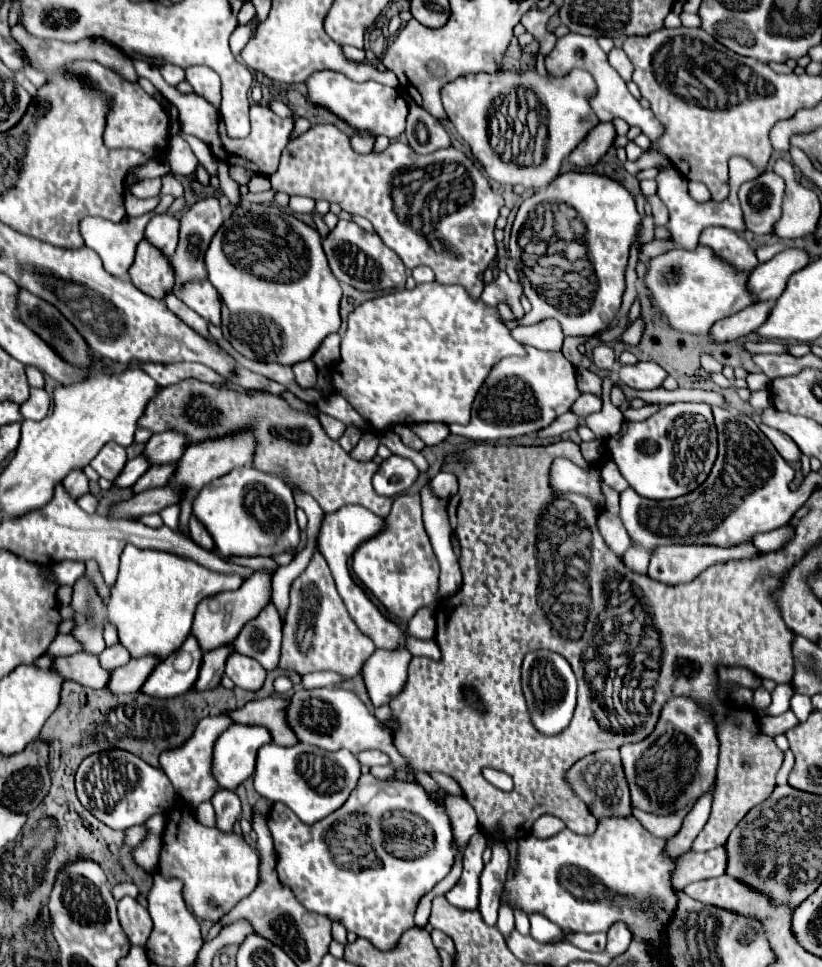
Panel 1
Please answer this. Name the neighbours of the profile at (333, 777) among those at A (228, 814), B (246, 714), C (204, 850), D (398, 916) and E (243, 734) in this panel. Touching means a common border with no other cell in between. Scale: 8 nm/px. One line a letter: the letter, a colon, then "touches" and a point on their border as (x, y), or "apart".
A: apart
B: touches (282, 745)
C: apart
D: touches (320, 819)
E: touches (257, 754)

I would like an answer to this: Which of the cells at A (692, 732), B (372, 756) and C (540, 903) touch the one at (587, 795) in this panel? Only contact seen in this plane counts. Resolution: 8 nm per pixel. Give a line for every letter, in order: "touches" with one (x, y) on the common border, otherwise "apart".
A: touches (625, 778)
B: apart
C: touches (616, 816)

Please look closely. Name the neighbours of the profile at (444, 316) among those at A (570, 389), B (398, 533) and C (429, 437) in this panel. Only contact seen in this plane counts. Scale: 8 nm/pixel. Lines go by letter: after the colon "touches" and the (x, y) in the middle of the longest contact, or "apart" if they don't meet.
A: touches (483, 382)
B: apart
C: touches (428, 422)

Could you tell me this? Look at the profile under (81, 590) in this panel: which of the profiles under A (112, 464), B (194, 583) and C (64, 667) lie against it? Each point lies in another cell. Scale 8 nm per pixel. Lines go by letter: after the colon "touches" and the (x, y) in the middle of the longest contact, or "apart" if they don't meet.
A: apart
B: touches (106, 612)
C: touches (89, 653)

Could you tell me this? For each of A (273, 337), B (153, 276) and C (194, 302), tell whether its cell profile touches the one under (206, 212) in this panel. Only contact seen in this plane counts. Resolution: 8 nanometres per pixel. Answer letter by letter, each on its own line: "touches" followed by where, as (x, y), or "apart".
A: touches (209, 246)
B: touches (173, 271)
C: touches (191, 282)

